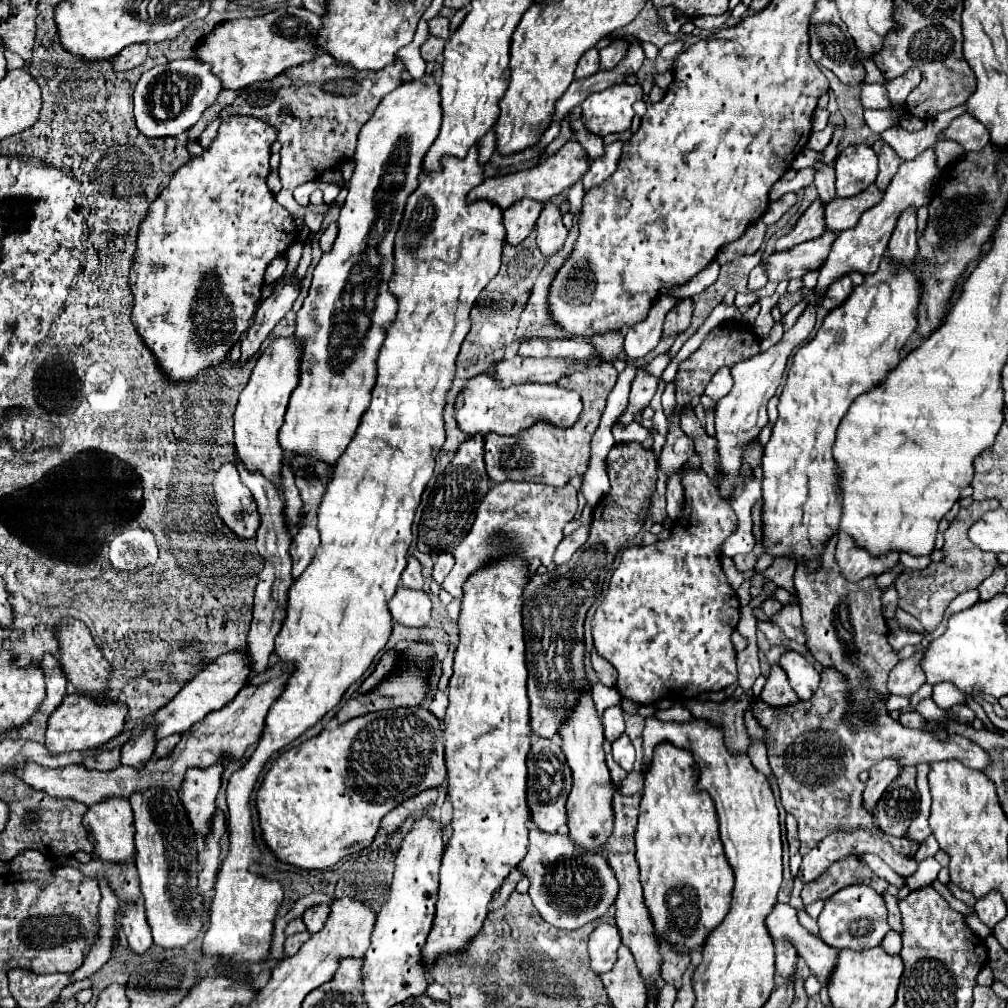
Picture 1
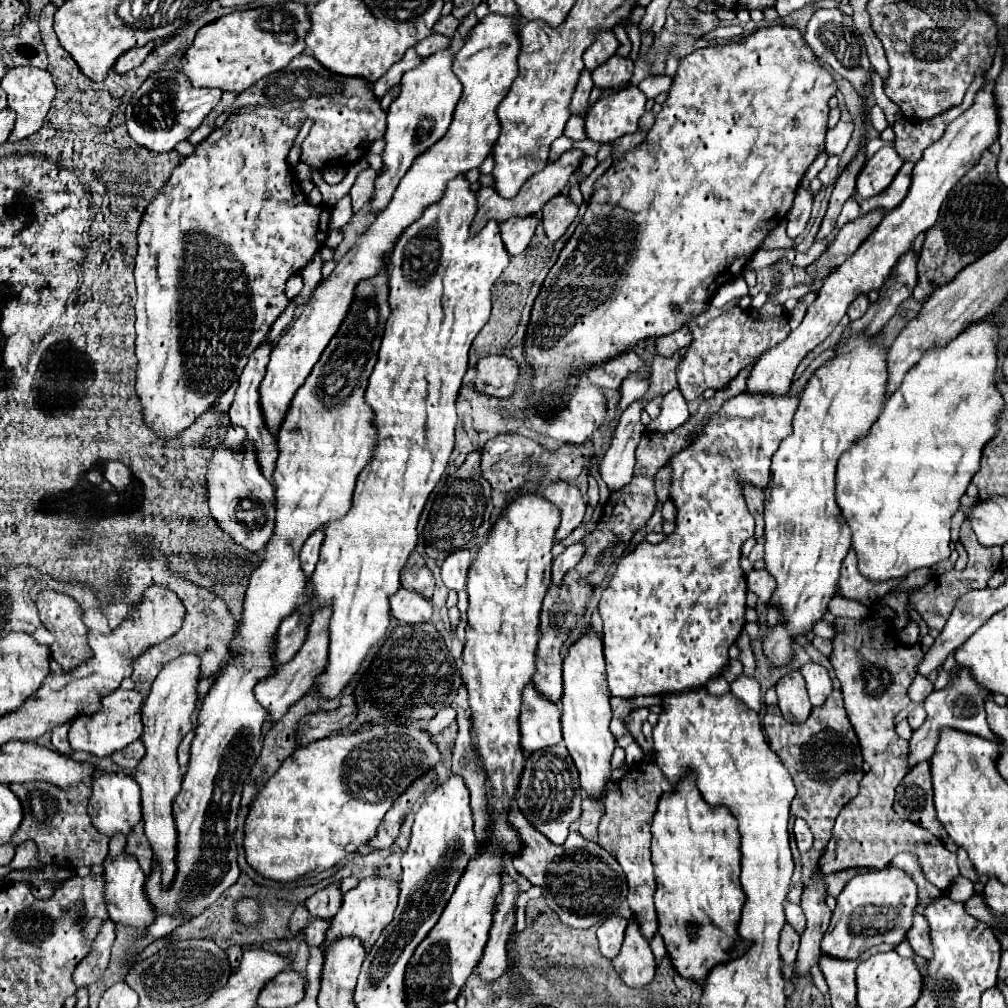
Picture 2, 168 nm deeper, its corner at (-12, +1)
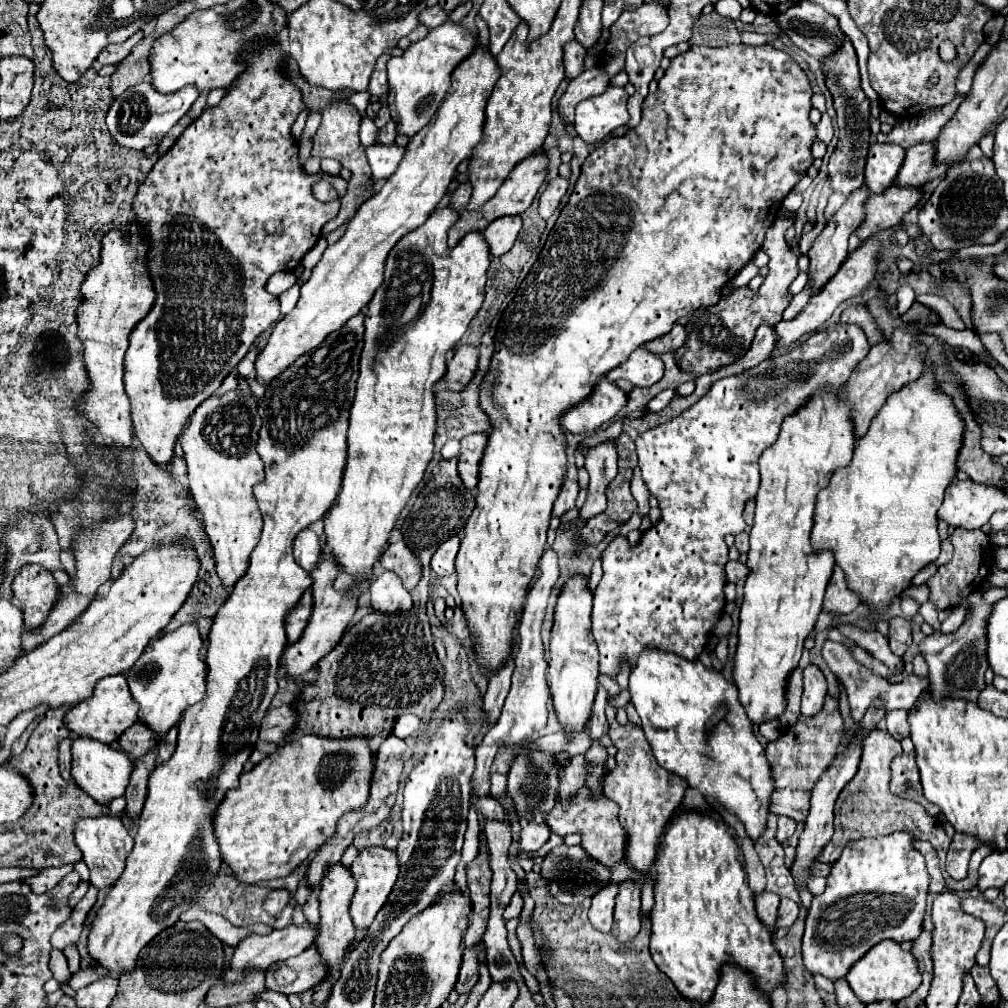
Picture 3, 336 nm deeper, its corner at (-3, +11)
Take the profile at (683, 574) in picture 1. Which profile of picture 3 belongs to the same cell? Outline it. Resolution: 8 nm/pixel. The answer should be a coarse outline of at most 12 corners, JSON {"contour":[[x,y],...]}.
{"contour":[[831,324],[635,440],[661,520],[601,554],[593,636],[617,678],[699,658],[725,536],[787,414],[869,342]]}

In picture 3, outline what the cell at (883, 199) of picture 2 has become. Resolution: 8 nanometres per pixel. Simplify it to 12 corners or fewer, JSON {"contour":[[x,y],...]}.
{"contour":[[933,144],[907,148],[893,184],[923,186],[947,168],[935,164]]}

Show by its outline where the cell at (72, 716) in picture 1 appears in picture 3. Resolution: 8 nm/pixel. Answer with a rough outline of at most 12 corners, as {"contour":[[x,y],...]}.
{"contour":[[125,676],[99,680],[63,722],[111,744],[139,720]]}

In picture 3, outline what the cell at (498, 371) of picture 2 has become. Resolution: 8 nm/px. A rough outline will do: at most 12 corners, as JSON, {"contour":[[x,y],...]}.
{"contour":[[455,348],[447,362],[449,390],[459,392],[475,376],[479,350]]}

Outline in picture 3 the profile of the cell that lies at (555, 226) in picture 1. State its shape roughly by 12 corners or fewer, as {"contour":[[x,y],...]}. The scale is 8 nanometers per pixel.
{"contour":[[553,178],[539,196],[543,220],[557,210],[569,182]]}

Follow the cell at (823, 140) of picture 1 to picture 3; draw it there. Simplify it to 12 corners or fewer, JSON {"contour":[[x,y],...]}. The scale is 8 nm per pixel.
{"contour":[[827,112],[817,124],[817,138],[829,144],[833,124]]}

